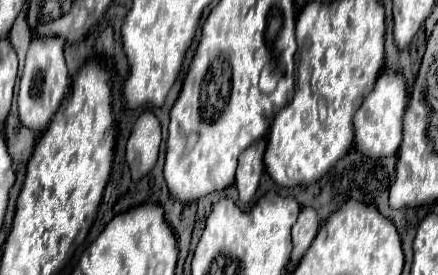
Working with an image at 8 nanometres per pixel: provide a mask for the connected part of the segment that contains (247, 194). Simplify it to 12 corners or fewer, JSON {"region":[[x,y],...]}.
{"region":[[258,139],[238,159],[236,187],[242,203],[254,197],[266,141]]}

